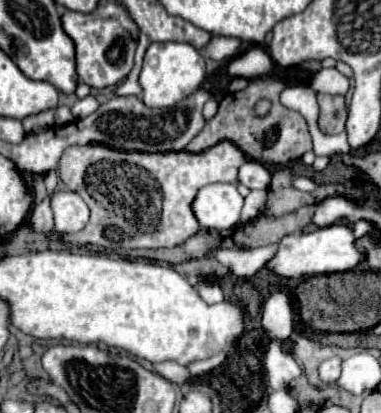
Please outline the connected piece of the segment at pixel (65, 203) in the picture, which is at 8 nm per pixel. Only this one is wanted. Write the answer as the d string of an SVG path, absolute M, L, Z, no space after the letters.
M58 192L52 196L54 230L68 234L78 232L88 224L90 210L76 192Z

